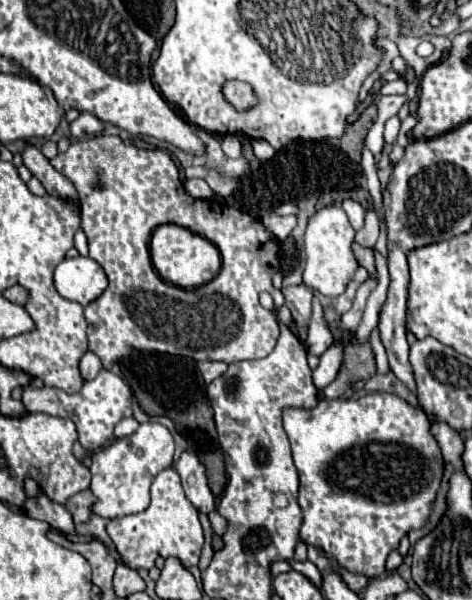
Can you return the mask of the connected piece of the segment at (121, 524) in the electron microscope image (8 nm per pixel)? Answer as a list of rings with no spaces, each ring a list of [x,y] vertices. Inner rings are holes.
[[[170,467],[156,475],[150,489],[150,507],[136,515],[116,517],[108,523],[108,535],[114,541],[122,561],[132,569],[150,569],[154,567],[154,561],[158,555],[166,557],[180,557],[184,561],[184,567],[198,565],[200,549],[204,543],[202,527],[198,521],[198,511],[194,505],[186,499],[180,475]]]

